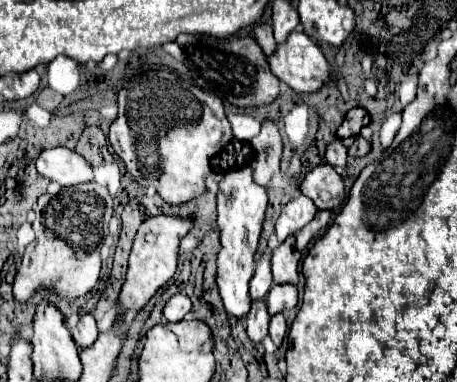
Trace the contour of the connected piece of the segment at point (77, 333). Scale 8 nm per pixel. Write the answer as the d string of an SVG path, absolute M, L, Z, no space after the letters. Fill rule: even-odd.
M85 313L79 317L77 321L77 327L73 329L73 339L77 343L77 347L87 347L91 345L95 339L97 339L99 331L97 331L97 325L95 325L95 319L91 313Z

